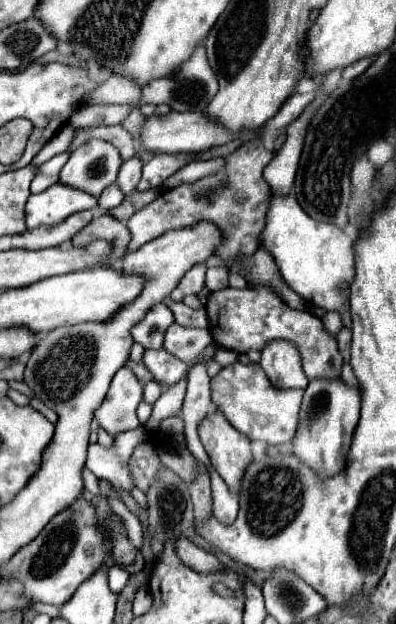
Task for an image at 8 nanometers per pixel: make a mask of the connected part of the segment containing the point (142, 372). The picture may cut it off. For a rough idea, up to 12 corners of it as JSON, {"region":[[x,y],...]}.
{"region":[[130,358],[126,366],[134,376],[146,384],[154,380],[148,368],[142,362],[132,362]]}

